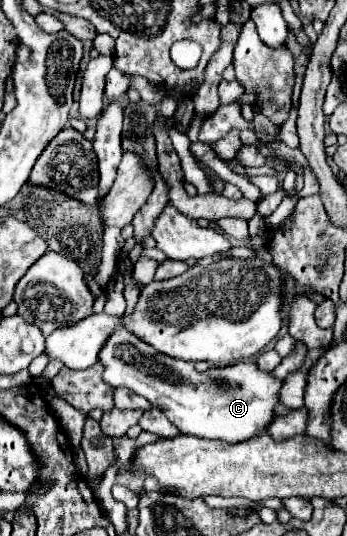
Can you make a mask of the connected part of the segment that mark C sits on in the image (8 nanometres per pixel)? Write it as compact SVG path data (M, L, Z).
M117 328L117 332L113 332L113 336L109 336L109 340L105 340L105 348L101 348L101 356L99 362L103 364L103 380L113 386L113 388L129 388L135 394L147 398L155 408L163 410L163 414L183 432L183 434L191 434L191 436L199 436L199 438L219 438L225 442L241 442L241 440L249 440L251 436L261 434L273 420L273 406L277 404L277 392L281 388L281 380L273 378L267 372L261 372L255 362L237 362L233 366L225 366L225 368L209 368L207 372L199 374L193 364L183 362L183 360L175 360L169 358L157 350L153 350L153 346L137 340L137 336L133 336L131 332L127 332L125 328Z

